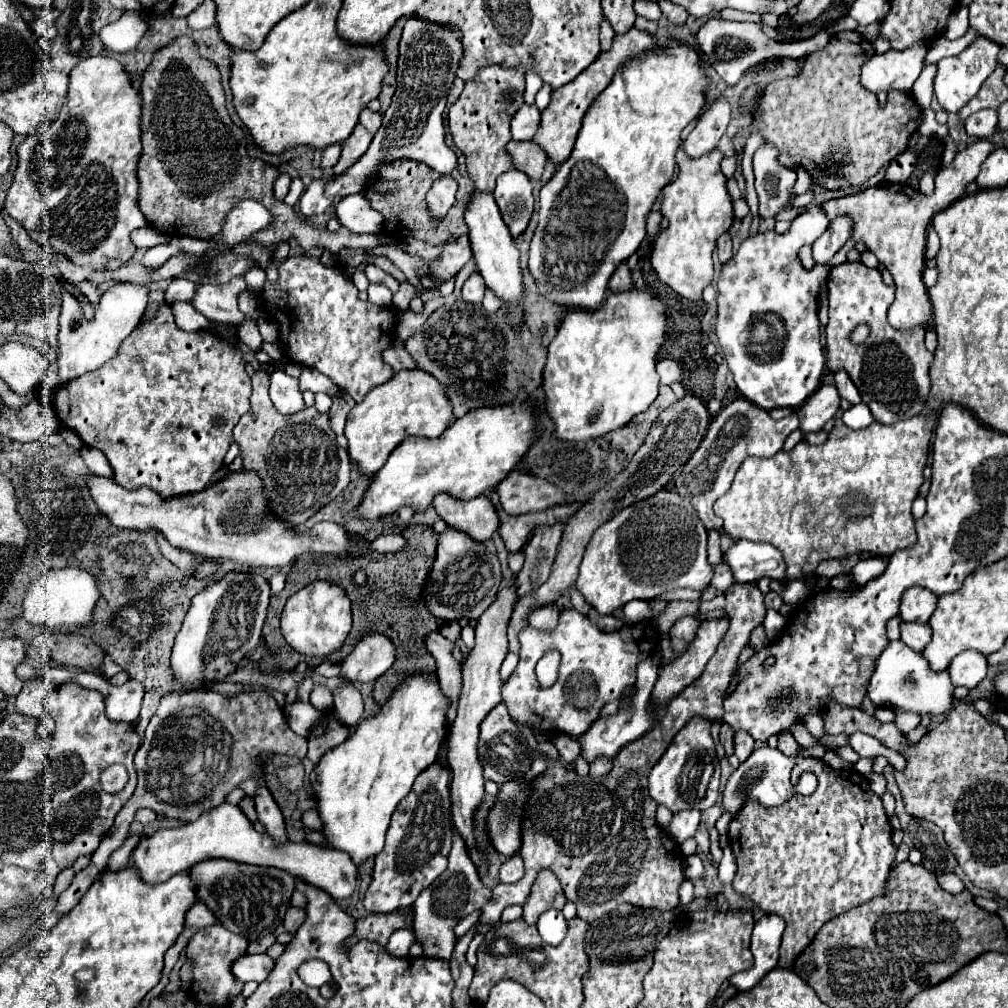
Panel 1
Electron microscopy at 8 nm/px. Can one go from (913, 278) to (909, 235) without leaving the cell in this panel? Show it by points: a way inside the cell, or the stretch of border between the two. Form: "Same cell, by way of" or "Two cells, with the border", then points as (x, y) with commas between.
Same cell, by way of (897, 255)

